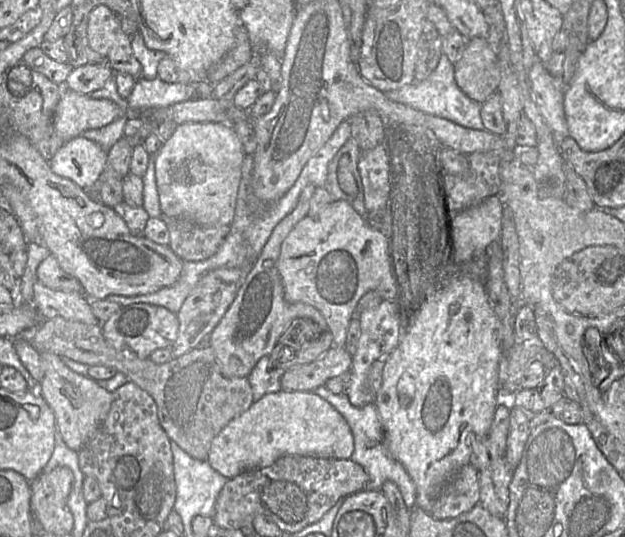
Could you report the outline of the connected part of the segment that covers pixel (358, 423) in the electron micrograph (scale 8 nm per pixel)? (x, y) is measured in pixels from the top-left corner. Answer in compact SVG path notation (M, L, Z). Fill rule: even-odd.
M325 386L316 388L313 393L327 401L346 420L354 441L354 451L350 460L362 466L368 474L368 482L364 490L381 490L385 481L393 481L398 487L405 505L408 508L416 507L415 485L403 465L392 457L385 445L384 430L375 404L355 407L350 403L345 392L333 394Z

